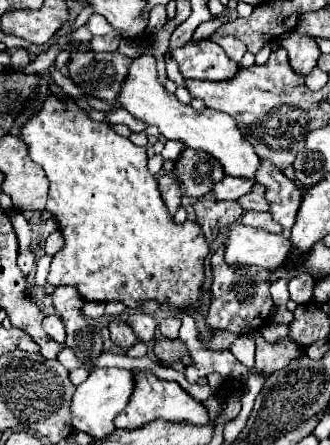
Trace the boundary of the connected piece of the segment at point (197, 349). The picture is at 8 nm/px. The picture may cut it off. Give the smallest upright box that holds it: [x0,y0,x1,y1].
[179,314,249,384]

